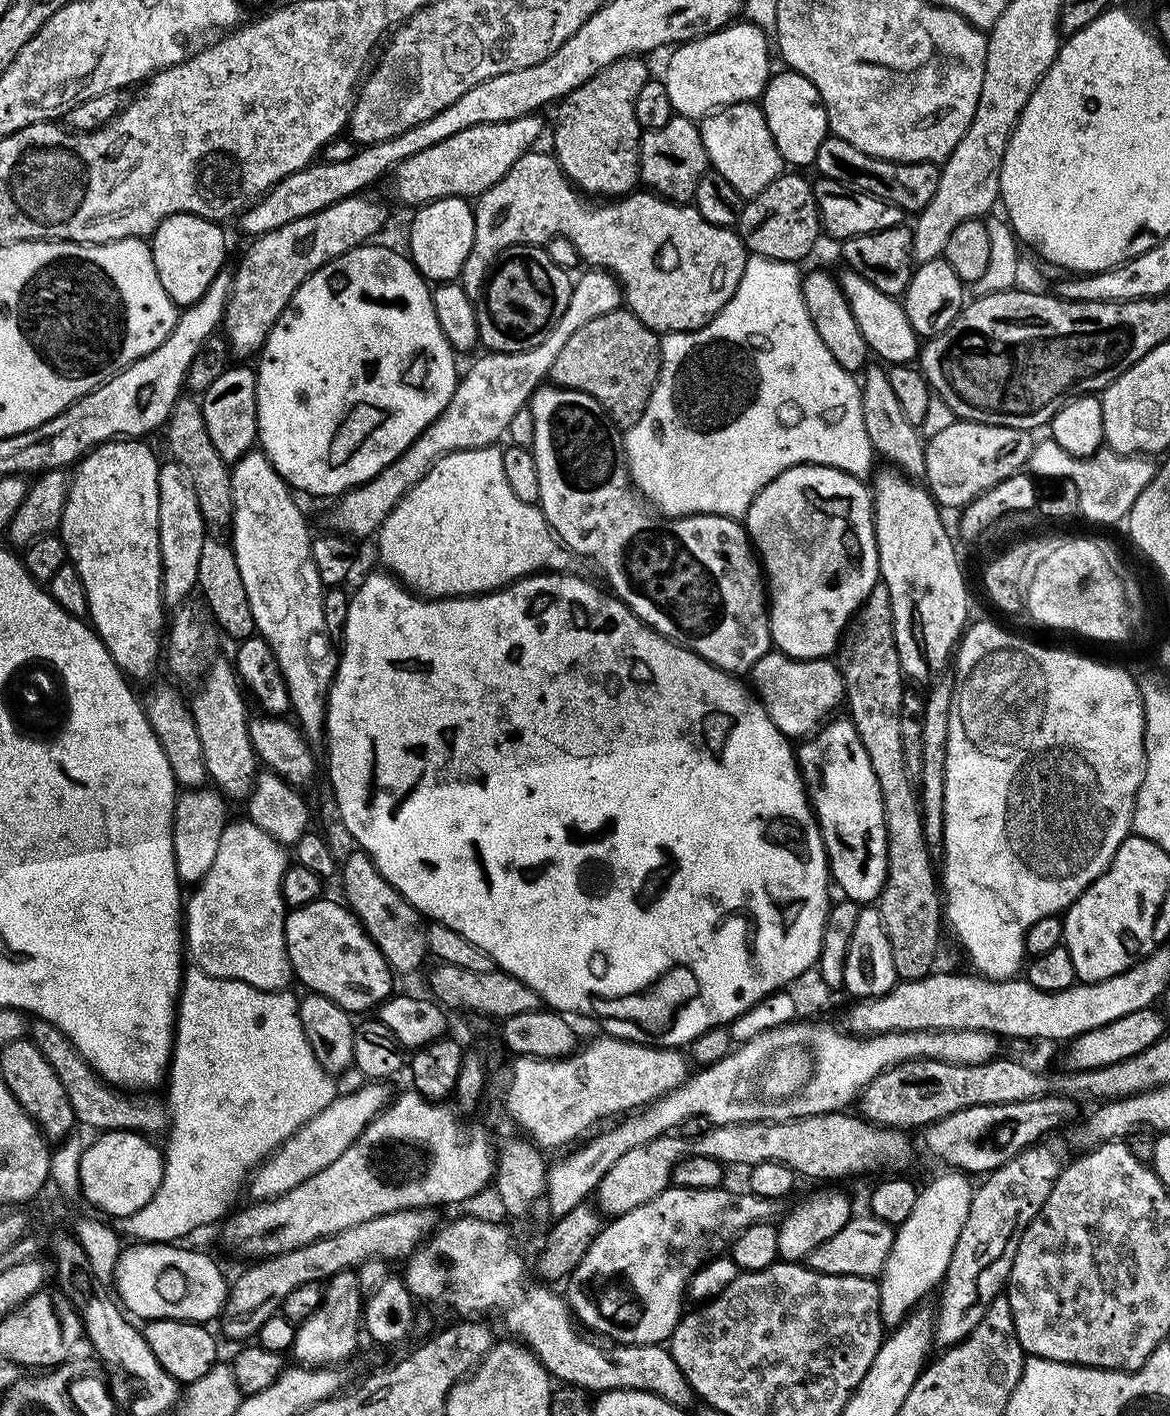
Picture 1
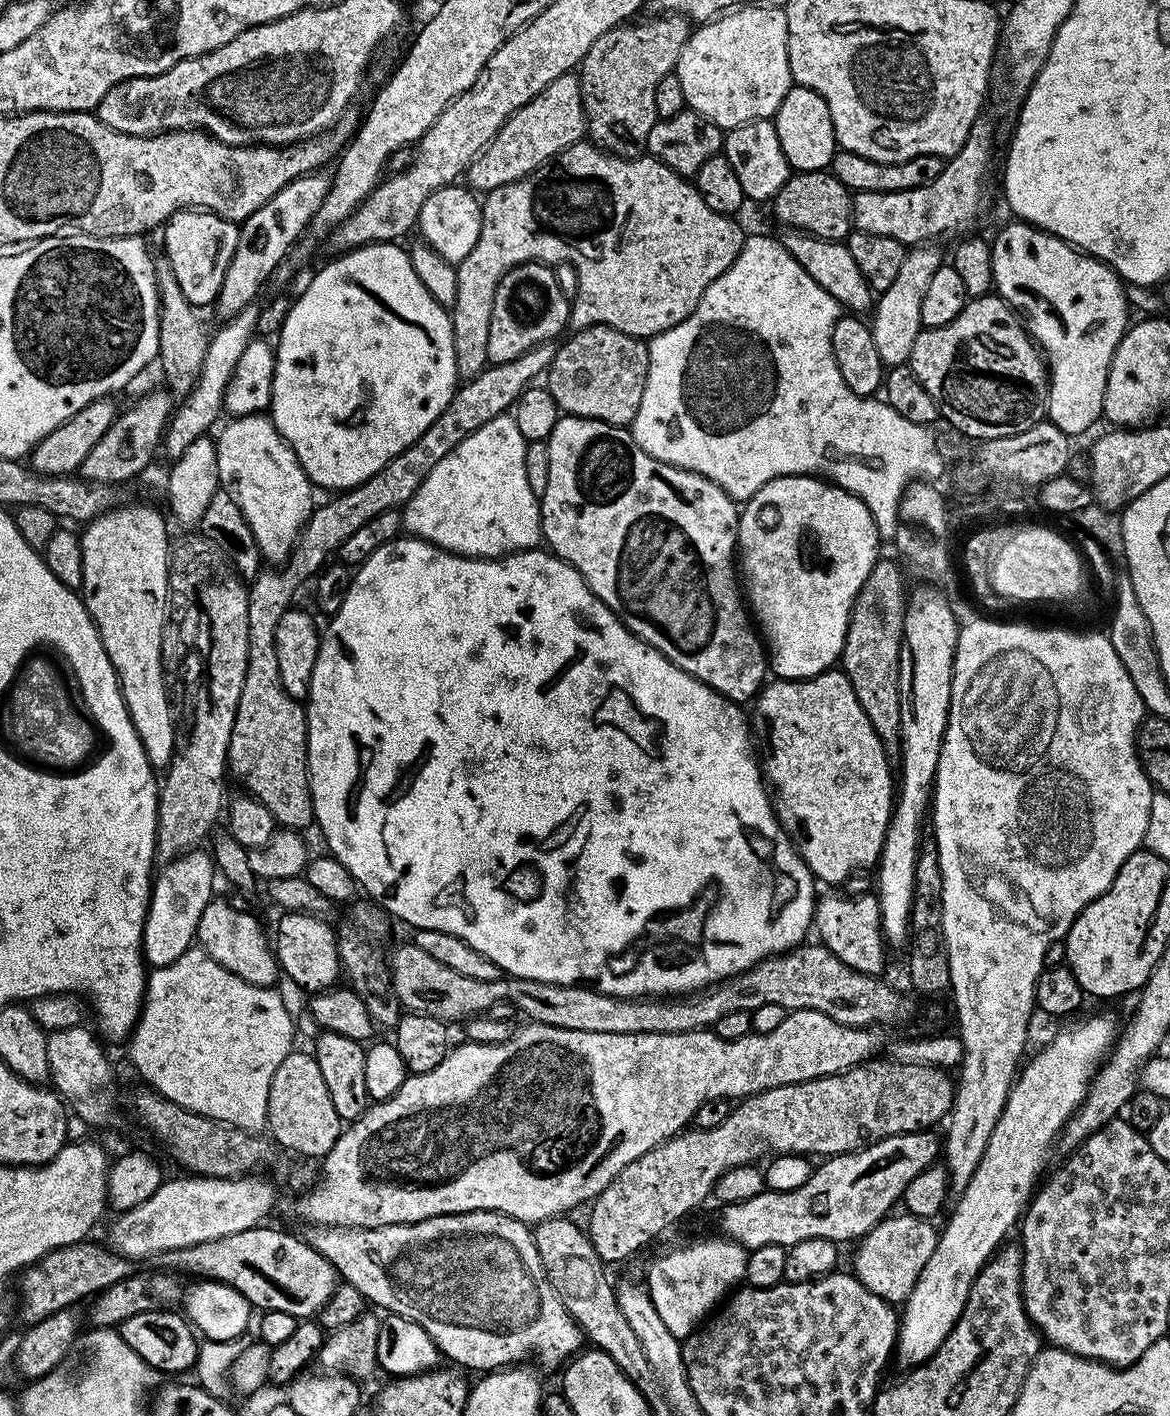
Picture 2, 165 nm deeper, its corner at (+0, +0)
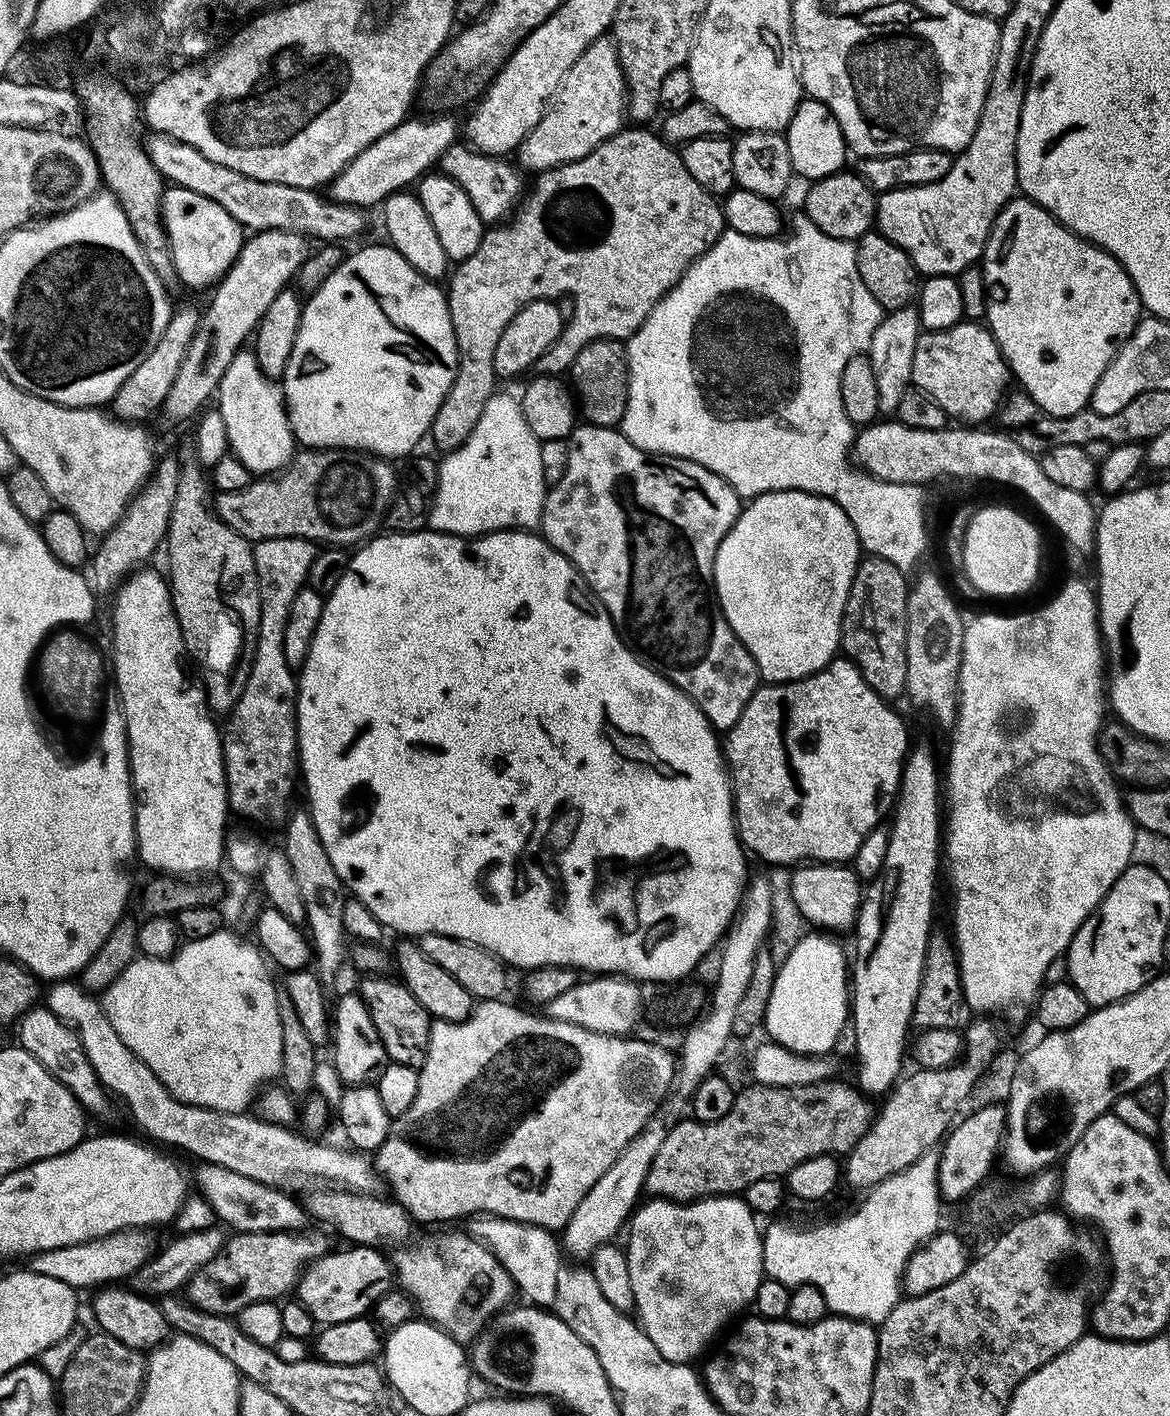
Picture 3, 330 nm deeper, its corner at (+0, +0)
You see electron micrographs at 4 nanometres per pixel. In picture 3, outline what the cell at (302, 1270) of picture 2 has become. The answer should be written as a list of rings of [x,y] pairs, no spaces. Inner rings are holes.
[[[348,1246],[345,1252],[329,1250],[324,1255],[313,1260],[300,1274],[294,1289],[295,1295],[310,1310],[317,1325],[337,1324],[353,1320],[359,1316],[367,1317],[375,1309],[378,1298],[382,1298],[394,1284],[394,1273],[389,1257],[379,1248],[365,1248],[363,1246]]]

